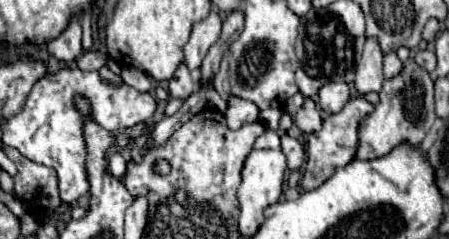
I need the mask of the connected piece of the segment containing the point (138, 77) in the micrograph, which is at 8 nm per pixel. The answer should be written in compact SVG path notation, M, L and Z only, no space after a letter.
M135 67L123 69L123 71L121 71L121 77L123 77L123 81L125 81L129 87L133 87L133 89L137 89L137 91L141 91L141 93L151 91L151 79L149 79L149 75L143 73L143 71L139 71L139 69L135 69Z

